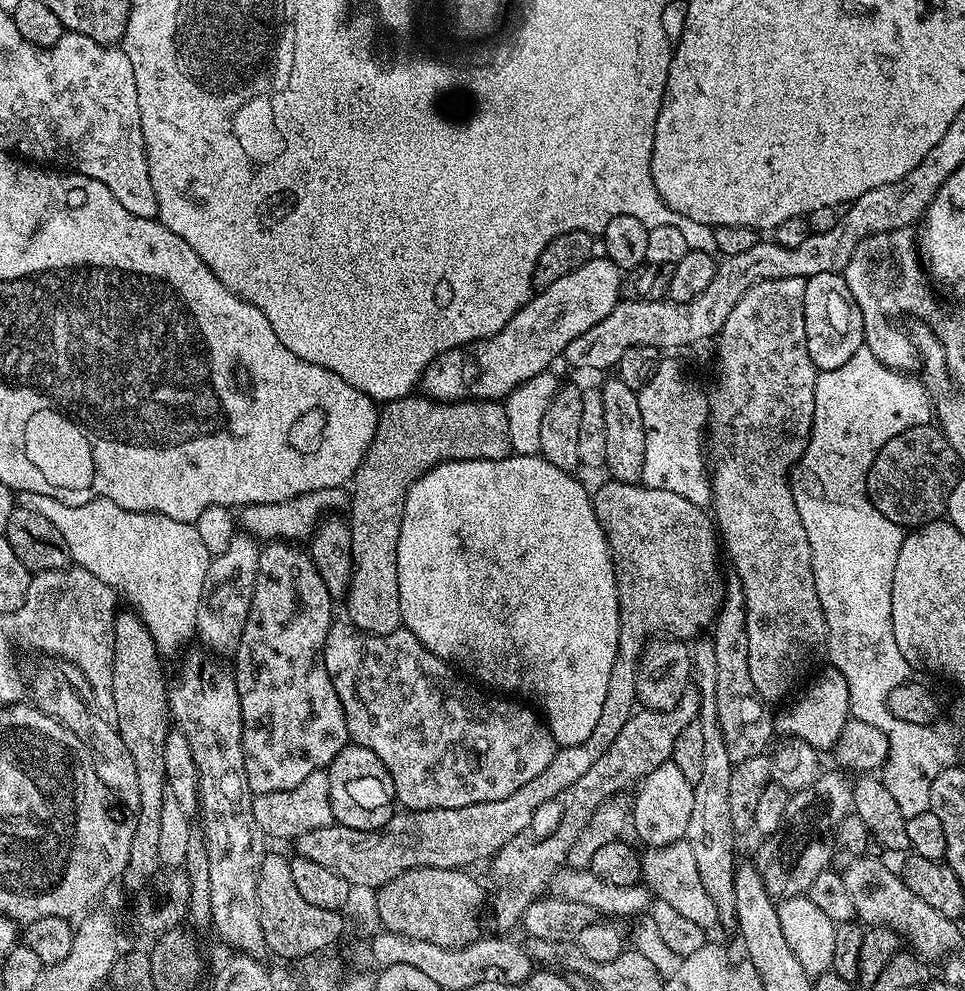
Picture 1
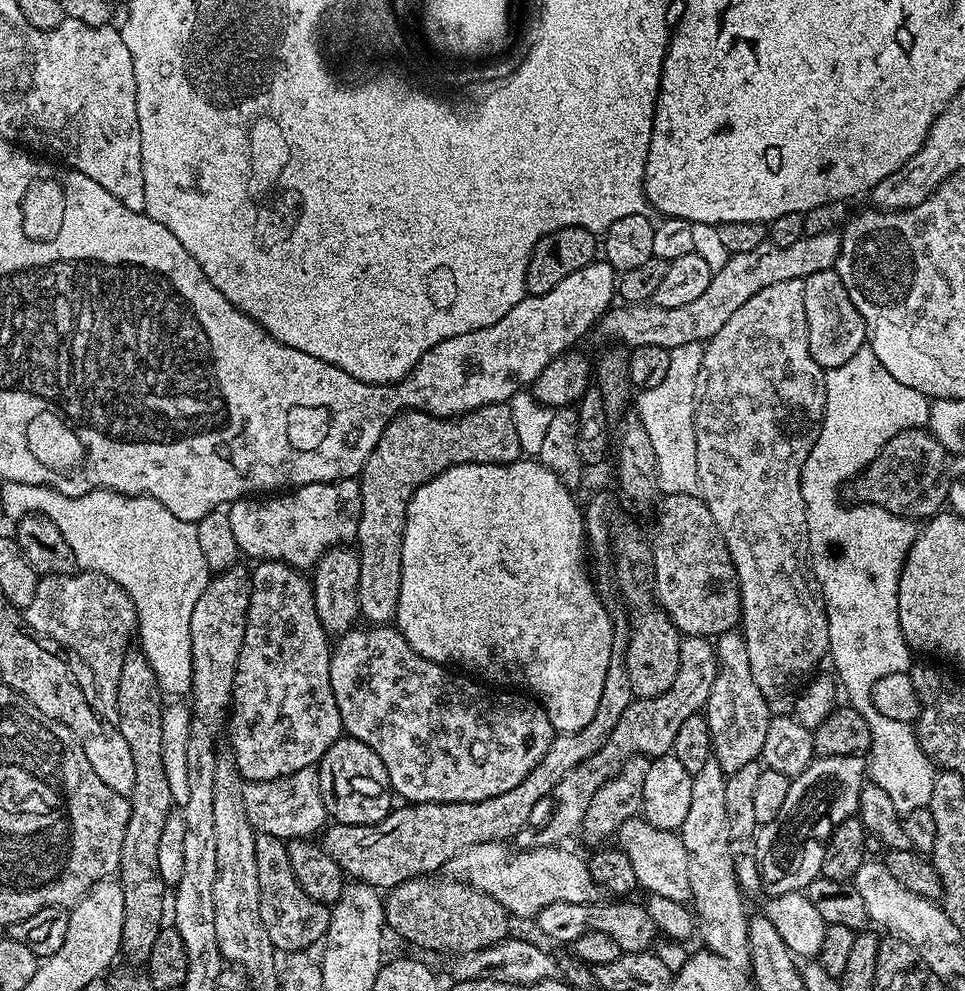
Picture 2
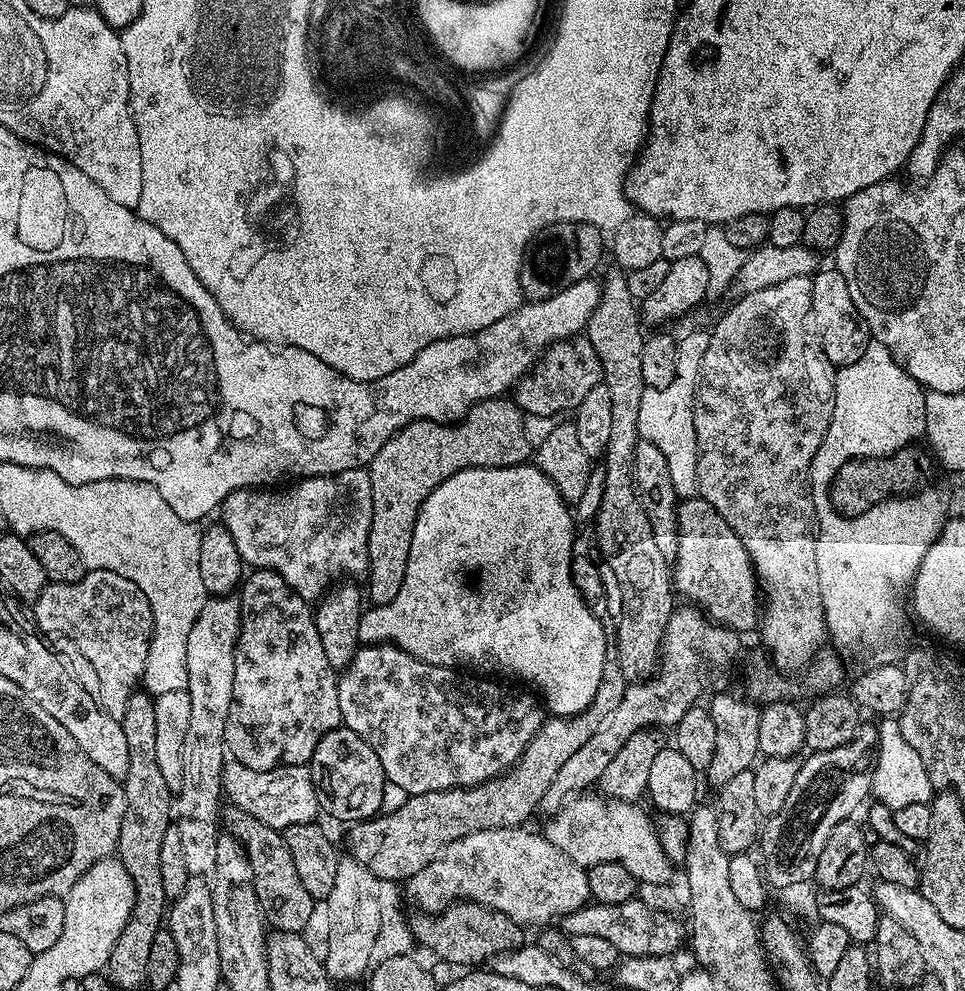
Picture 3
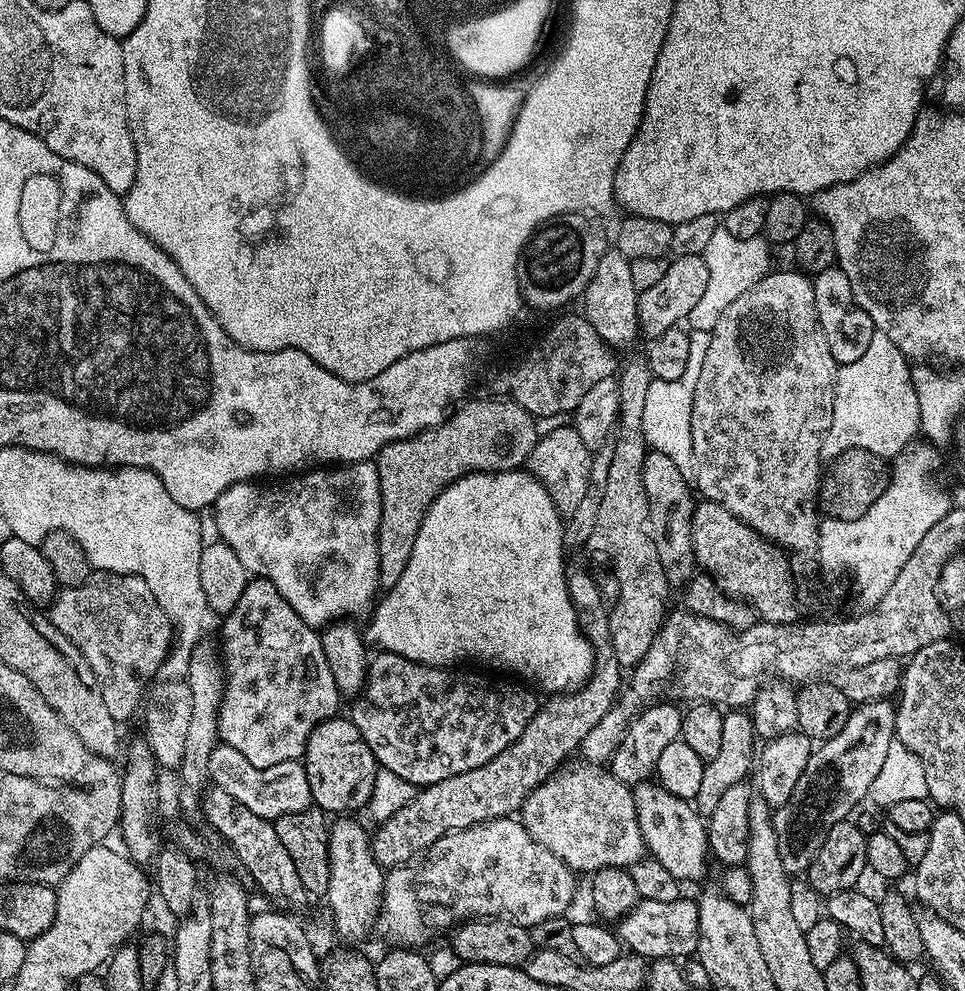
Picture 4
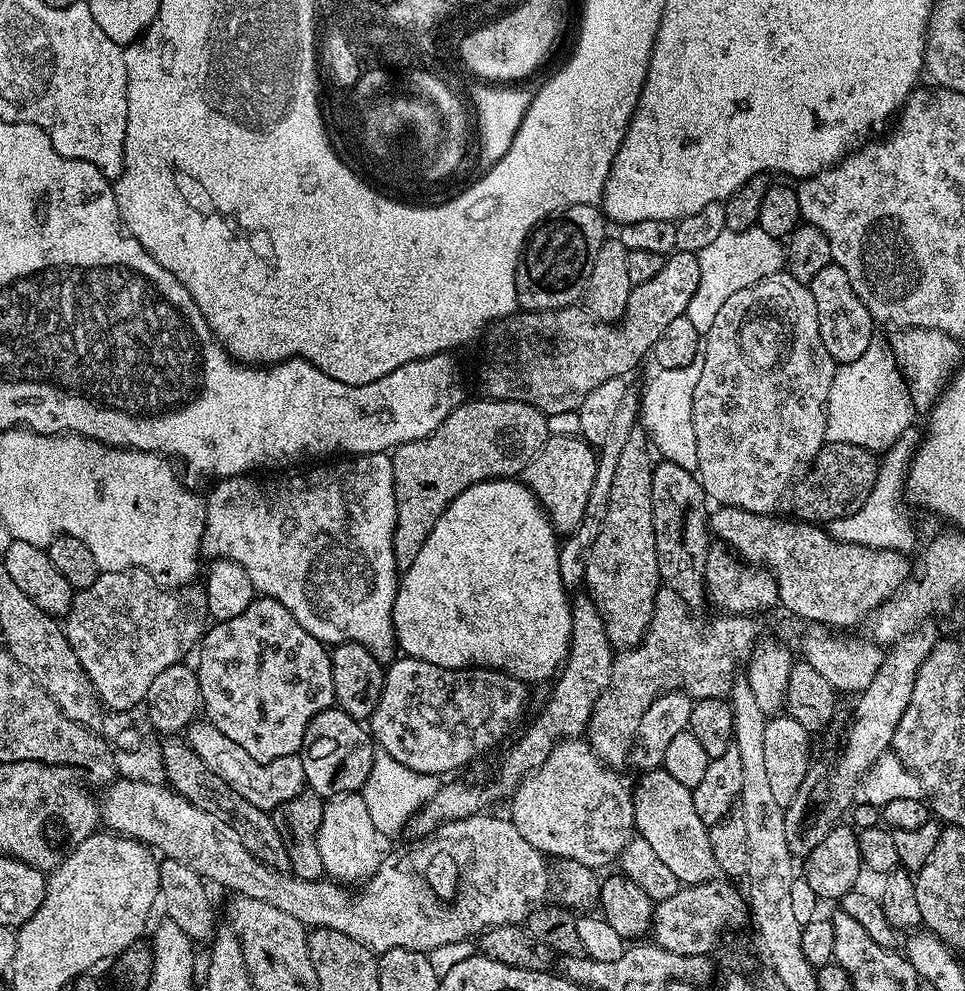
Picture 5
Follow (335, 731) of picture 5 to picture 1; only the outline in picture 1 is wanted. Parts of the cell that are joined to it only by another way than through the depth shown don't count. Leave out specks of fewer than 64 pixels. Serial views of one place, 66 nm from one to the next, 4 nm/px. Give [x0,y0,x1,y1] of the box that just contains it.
[326,742,396,832]

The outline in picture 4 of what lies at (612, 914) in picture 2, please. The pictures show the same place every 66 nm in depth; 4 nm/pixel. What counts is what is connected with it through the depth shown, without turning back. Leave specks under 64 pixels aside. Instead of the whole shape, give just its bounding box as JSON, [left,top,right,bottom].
[618,898,700,961]

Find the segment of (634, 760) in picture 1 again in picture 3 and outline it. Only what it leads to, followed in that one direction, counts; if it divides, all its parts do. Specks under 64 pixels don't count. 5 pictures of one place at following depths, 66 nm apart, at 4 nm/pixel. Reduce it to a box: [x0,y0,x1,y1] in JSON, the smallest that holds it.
[557,604,743,790]

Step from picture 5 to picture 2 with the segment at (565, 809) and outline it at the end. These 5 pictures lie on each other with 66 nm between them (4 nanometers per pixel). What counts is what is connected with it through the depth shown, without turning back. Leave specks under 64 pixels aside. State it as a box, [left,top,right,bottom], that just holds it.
[618,818,691,904]

